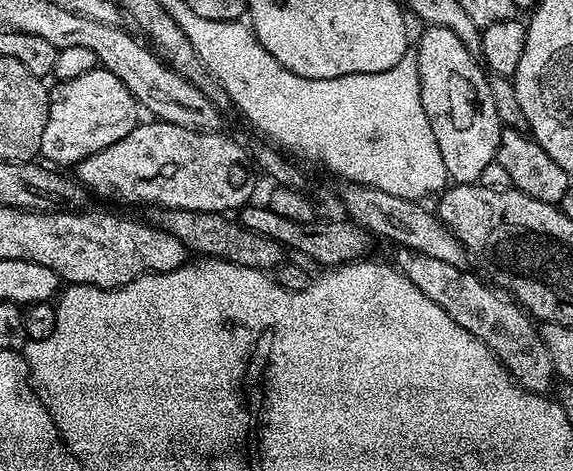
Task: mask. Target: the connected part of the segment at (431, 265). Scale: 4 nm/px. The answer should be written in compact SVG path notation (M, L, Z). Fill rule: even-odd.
M406 247L395 250L393 266L420 289L426 297L436 301L450 317L472 337L484 341L488 349L502 362L510 378L535 393L549 392L550 382L555 382L556 372L548 351L538 340L538 332L532 324L529 314L517 302L509 298L501 299L486 283L481 283L466 267L444 265L444 261L436 261L436 257L421 255L418 251L409 251Z

